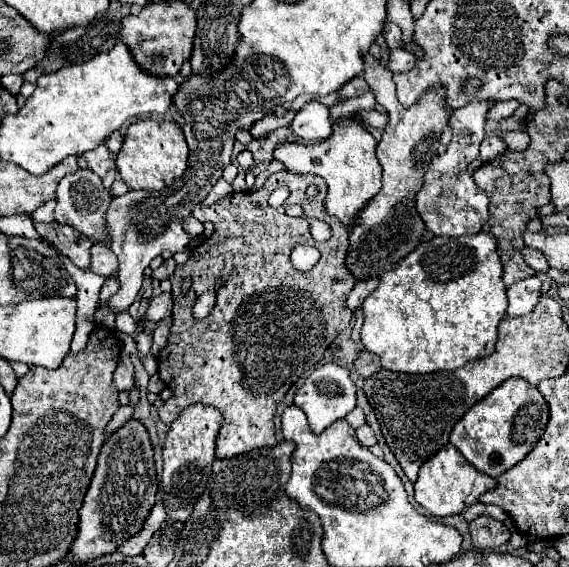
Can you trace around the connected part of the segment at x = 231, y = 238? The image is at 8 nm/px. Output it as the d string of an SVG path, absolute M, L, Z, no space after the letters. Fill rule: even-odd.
M281 171L271 175L261 189L255 191L241 191L241 193L231 193L225 199L203 207L197 205L193 209L193 217L197 217L201 223L211 221L215 223L215 231L211 237L201 241L193 251L191 259L183 265L177 265L175 273L169 277L173 283L173 327L169 333L169 343L167 347L157 355L159 361L159 377L161 381L173 391L173 397L163 403L159 409L159 419L165 425L171 425L179 413L193 405L193 403L203 403L219 409L225 417L223 427L217 437L217 457L233 457L257 447L271 447L275 445L275 411L277 403L285 397L289 387L307 371L313 369L321 359L325 349L335 341L335 337L349 325L353 313L347 307L347 295L355 285L355 277L349 273L345 265L347 257L347 247L349 247L349 233L343 229L343 225L331 221L323 213L323 197L327 195L327 185L321 177L315 175L299 175L291 171ZM309 185L315 185L319 189L317 197L307 199L305 189ZM277 187L289 187L291 195L287 199L287 205L301 203L307 215L301 215L297 219L291 219L285 215L285 205L273 209L267 199L273 189ZM309 213L315 213L315 219L329 223L331 227L331 237L329 241L317 243L311 233L309 233ZM299 243L309 243L321 251L321 261L311 269L309 273L297 271L289 263L289 253L295 245ZM183 277L193 279L193 287L189 293L181 293L181 281ZM215 279L225 279L225 287L217 287ZM203 291L215 291L215 307L211 313L195 321L193 319L193 305L197 297Z

